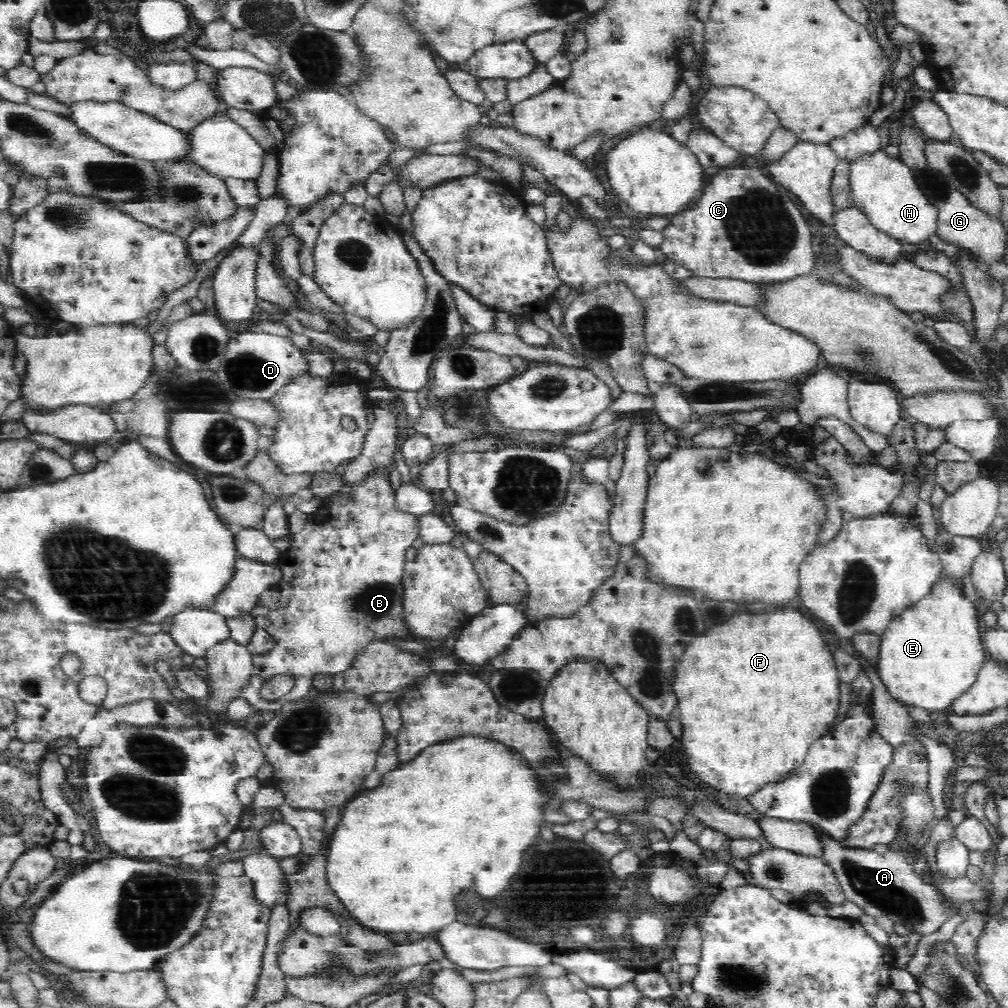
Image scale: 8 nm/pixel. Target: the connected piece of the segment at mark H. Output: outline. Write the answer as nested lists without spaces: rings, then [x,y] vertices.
[[[882,149],[876,152],[865,154],[850,162],[850,184],[855,197],[855,206],[861,208],[876,225],[876,228],[883,230],[906,243],[921,243],[928,240],[932,234],[937,234],[939,219],[939,208],[936,208],[922,185],[916,180],[915,172],[900,158],[889,157]]]

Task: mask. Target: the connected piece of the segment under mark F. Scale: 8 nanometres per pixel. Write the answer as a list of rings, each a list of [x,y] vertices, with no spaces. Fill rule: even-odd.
[[[782,608],[774,612],[762,612],[762,614],[748,614],[748,612],[734,612],[724,624],[710,628],[706,634],[695,636],[684,651],[684,656],[679,660],[675,668],[673,687],[678,697],[677,707],[680,711],[680,720],[684,725],[684,732],[681,736],[684,752],[689,756],[689,768],[692,773],[718,791],[734,797],[749,797],[760,791],[766,784],[773,781],[783,780],[788,772],[796,770],[805,759],[811,744],[820,740],[832,728],[832,722],[838,716],[840,710],[840,694],[842,685],[839,672],[834,662],[834,654],[828,648],[826,638],[822,636],[820,628],[808,619],[796,608]]]

